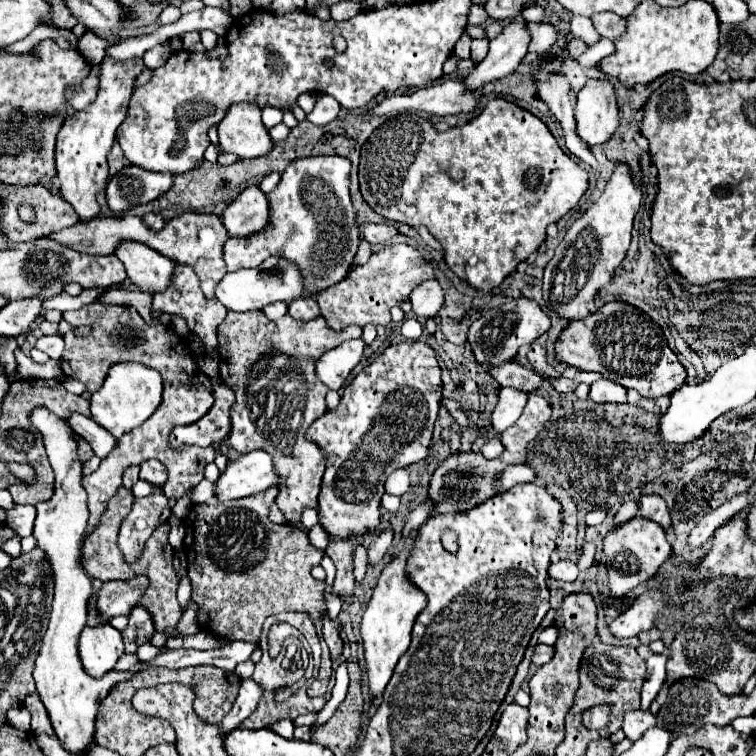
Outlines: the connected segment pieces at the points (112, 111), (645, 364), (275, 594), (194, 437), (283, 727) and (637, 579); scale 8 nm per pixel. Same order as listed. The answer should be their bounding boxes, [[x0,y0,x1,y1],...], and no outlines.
[[56,57,144,221],[554,301,686,399],[184,487,332,697],[170,377,234,447],[268,719,294,739],[604,517,670,599]]

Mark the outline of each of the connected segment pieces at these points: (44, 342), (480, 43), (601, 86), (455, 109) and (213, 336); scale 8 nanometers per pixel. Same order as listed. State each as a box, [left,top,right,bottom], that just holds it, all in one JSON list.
[[34,335,64,359],[472,39,488,63],[576,79,618,147],[372,79,482,115],[152,265,227,362]]

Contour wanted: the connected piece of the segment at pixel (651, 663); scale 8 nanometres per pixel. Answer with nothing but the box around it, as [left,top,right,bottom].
[642,655,666,709]

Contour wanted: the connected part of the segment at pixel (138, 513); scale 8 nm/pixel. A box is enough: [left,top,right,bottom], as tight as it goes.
[118,489,172,561]

